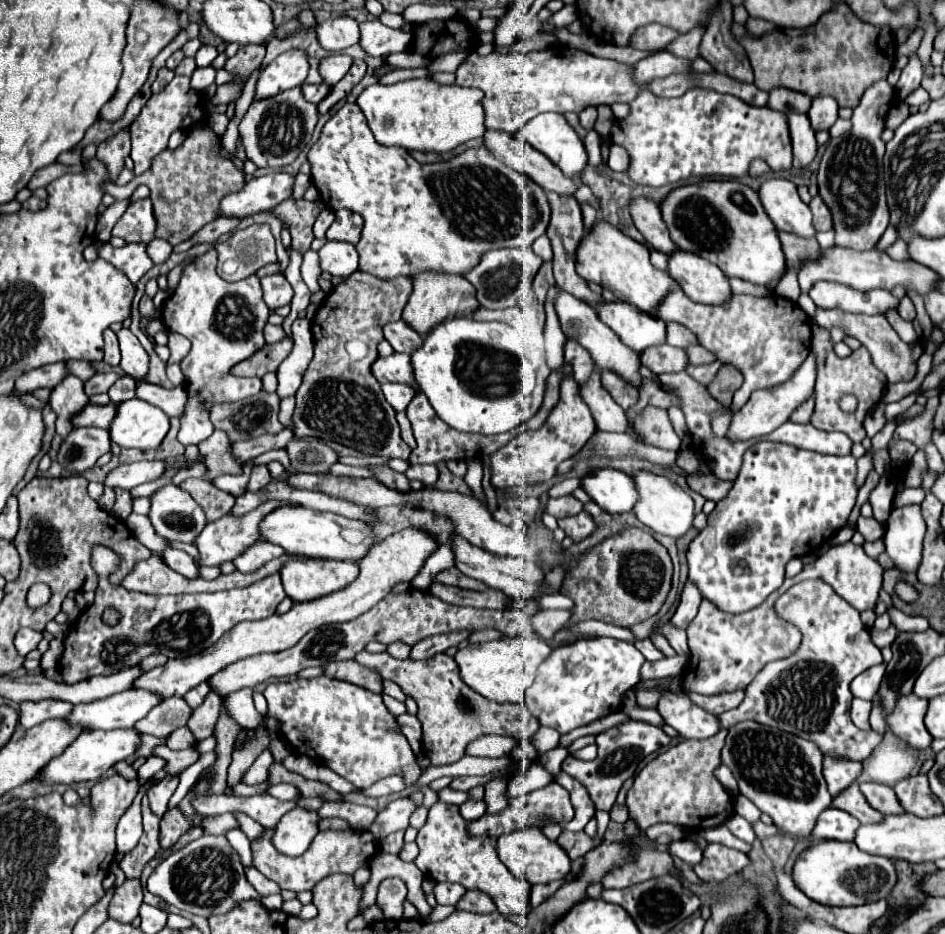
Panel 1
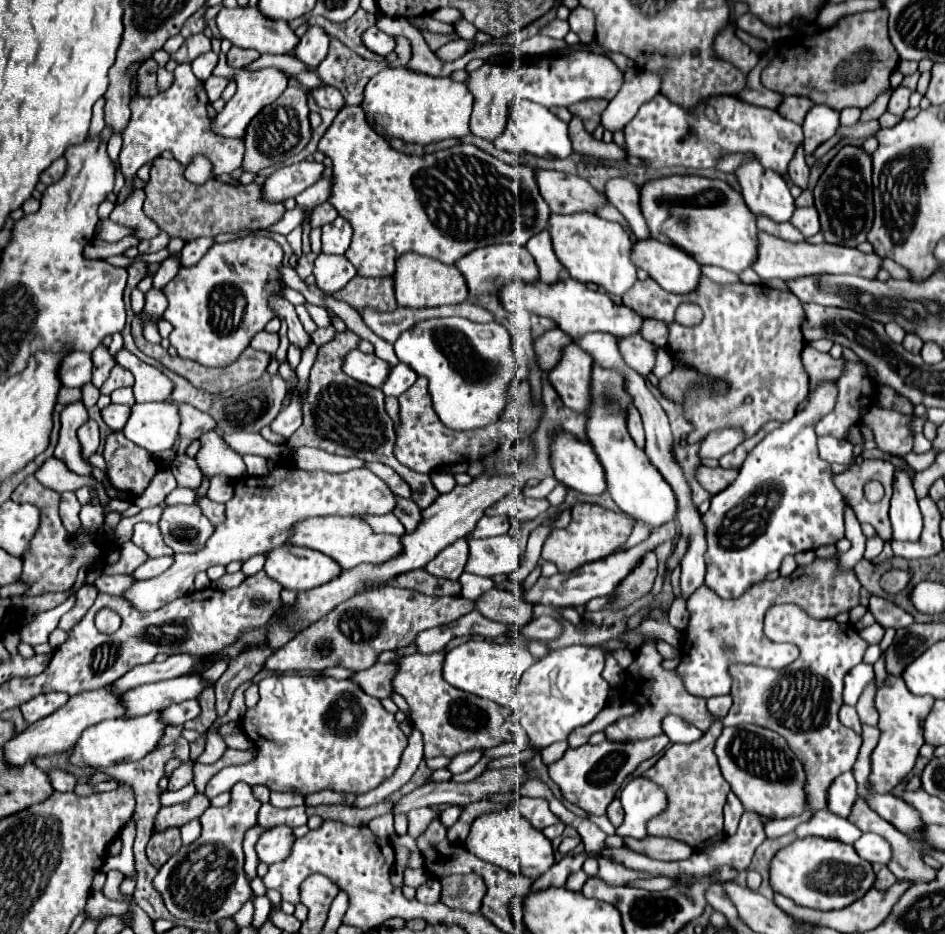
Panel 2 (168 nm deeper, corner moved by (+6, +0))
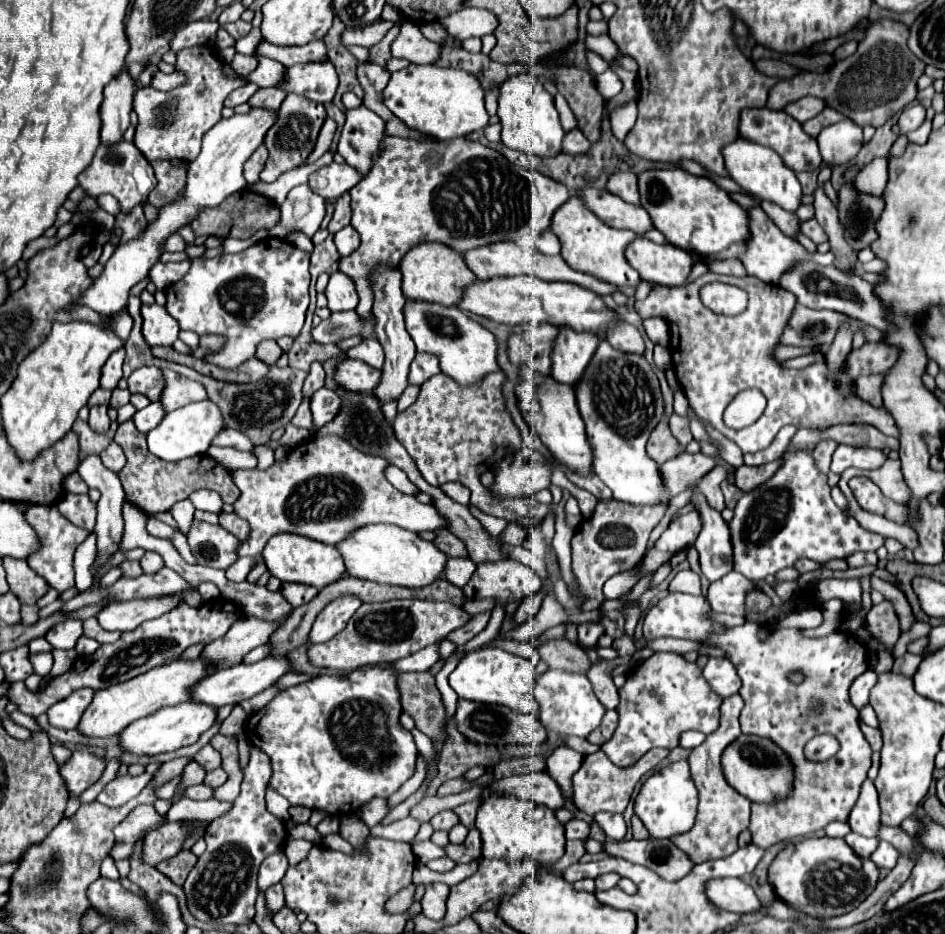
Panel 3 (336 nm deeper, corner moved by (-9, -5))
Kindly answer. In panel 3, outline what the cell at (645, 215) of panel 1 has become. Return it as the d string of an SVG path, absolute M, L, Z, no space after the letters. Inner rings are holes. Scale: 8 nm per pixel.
M621 171L621 173L613 173L607 179L607 191L611 191L613 195L623 197L627 203L639 205L639 189L637 189L637 177L631 171Z

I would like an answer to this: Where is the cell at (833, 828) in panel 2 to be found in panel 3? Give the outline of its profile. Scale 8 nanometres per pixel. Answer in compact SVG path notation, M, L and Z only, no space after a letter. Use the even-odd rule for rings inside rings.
M849 833L845 837L845 841L861 859L869 859L871 853L877 849L877 843L879 843L879 839L867 839L867 837L861 837L857 833Z

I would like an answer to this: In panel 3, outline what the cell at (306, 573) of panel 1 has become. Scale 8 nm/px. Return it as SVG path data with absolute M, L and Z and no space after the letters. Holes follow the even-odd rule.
M293 533L273 535L263 549L263 559L265 559L265 565L271 571L271 575L277 577L279 581L313 585L319 589L327 587L327 583L335 583L337 579L341 579L341 575L345 571L343 557L333 545L325 545L315 539L307 539L303 535L293 535Z

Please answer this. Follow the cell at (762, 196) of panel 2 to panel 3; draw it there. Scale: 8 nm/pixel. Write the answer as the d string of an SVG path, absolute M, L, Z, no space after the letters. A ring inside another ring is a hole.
M739 137L733 143L725 145L721 153L725 159L725 167L729 171L729 177L737 185L741 185L745 191L753 193L755 197L759 197L763 201L773 201L775 205L779 205L791 213L797 211L797 207L801 205L801 185L799 185L795 173L783 163L783 159L773 149Z

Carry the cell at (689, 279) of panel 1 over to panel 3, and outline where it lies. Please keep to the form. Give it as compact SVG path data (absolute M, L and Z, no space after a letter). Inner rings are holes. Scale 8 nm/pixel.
M635 237L625 247L627 263L639 273L641 281L679 287L685 283L693 259L687 251L673 245L657 245L645 237Z

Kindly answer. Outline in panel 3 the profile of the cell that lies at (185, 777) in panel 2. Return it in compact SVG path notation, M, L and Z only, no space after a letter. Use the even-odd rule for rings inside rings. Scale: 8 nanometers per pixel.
M219 767L219 769L215 769L215 771L209 771L209 773L205 775L205 781L203 781L203 783L205 783L207 787L213 787L213 789L215 789L215 787L223 785L225 781L227 781L227 773Z

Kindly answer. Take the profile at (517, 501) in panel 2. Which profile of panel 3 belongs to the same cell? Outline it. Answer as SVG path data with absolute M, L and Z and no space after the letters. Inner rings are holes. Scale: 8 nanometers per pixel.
M495 371L471 387L461 387L449 375L439 373L423 383L421 393L413 405L409 405L403 413L397 413L393 431L429 485L441 487L447 481L459 481L471 491L471 503L475 507L505 521L527 515L545 519L547 511L551 509L549 505L543 505L533 497L499 499L479 481L481 473L485 473L491 465L491 455L507 455L521 447L521 433L503 403L503 381L505 375Z

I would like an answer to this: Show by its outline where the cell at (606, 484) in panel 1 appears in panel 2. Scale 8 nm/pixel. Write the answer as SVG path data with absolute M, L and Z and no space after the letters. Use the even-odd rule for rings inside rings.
M558 434L552 446L554 476L568 488L598 496L608 490L604 468L590 444L570 434Z

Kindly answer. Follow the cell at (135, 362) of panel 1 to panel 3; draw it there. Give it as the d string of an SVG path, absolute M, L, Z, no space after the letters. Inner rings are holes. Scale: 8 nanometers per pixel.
M165 369L163 371L165 379L167 379L167 387L163 389L163 407L165 411L175 411L179 407L185 407L189 403L195 403L195 401L205 401L207 399L207 391L201 383L197 381L191 381L175 371L169 371Z

